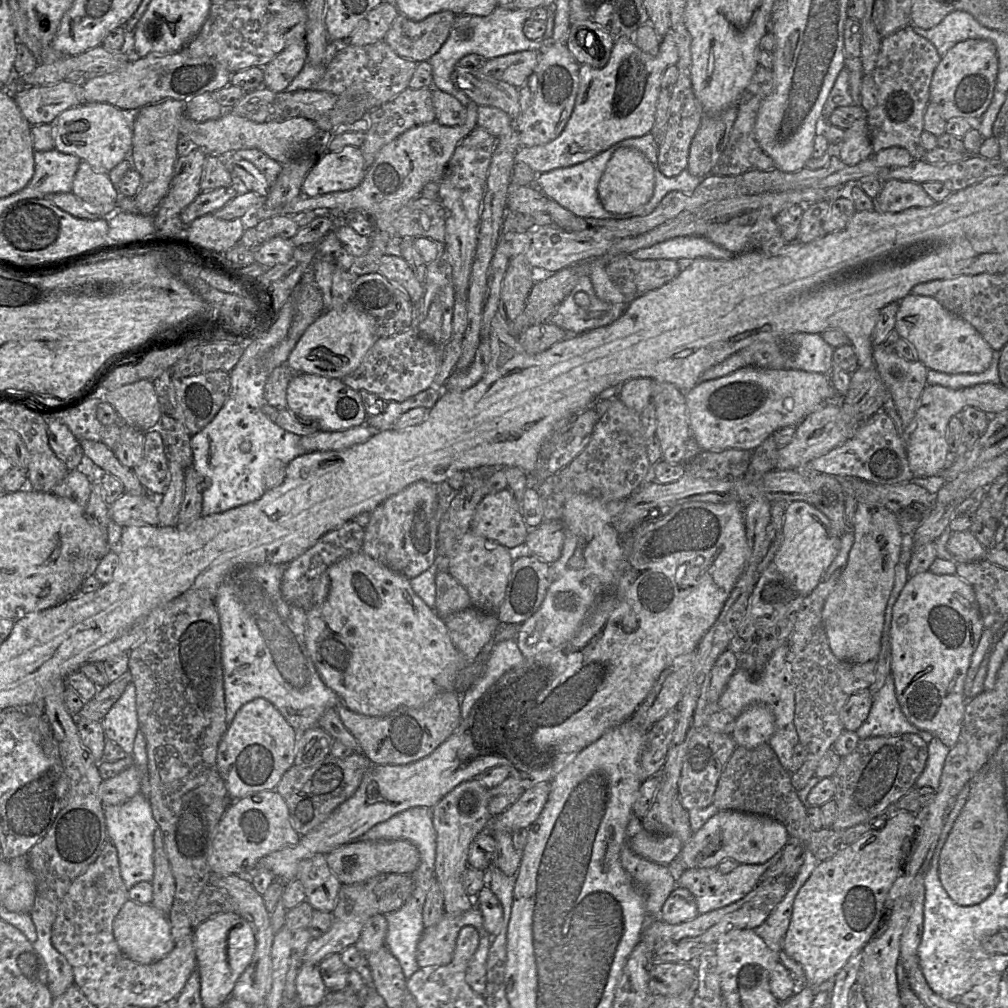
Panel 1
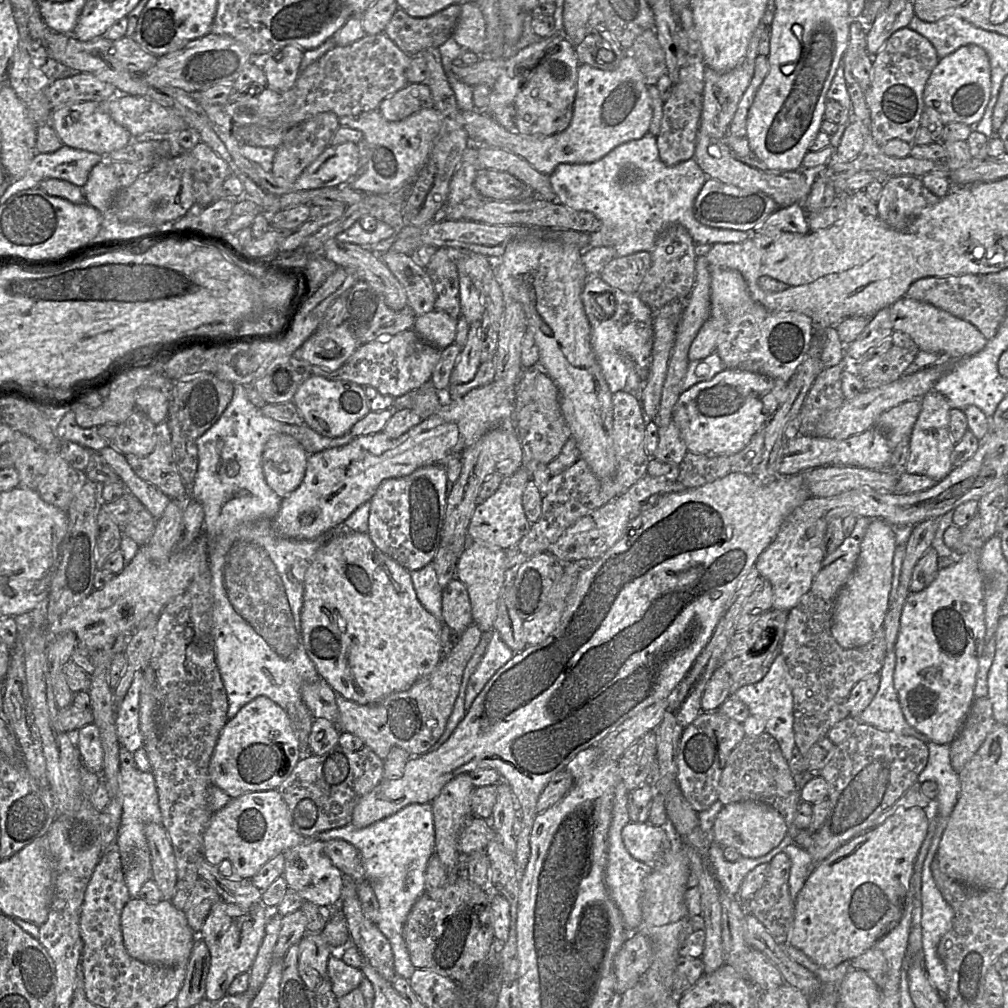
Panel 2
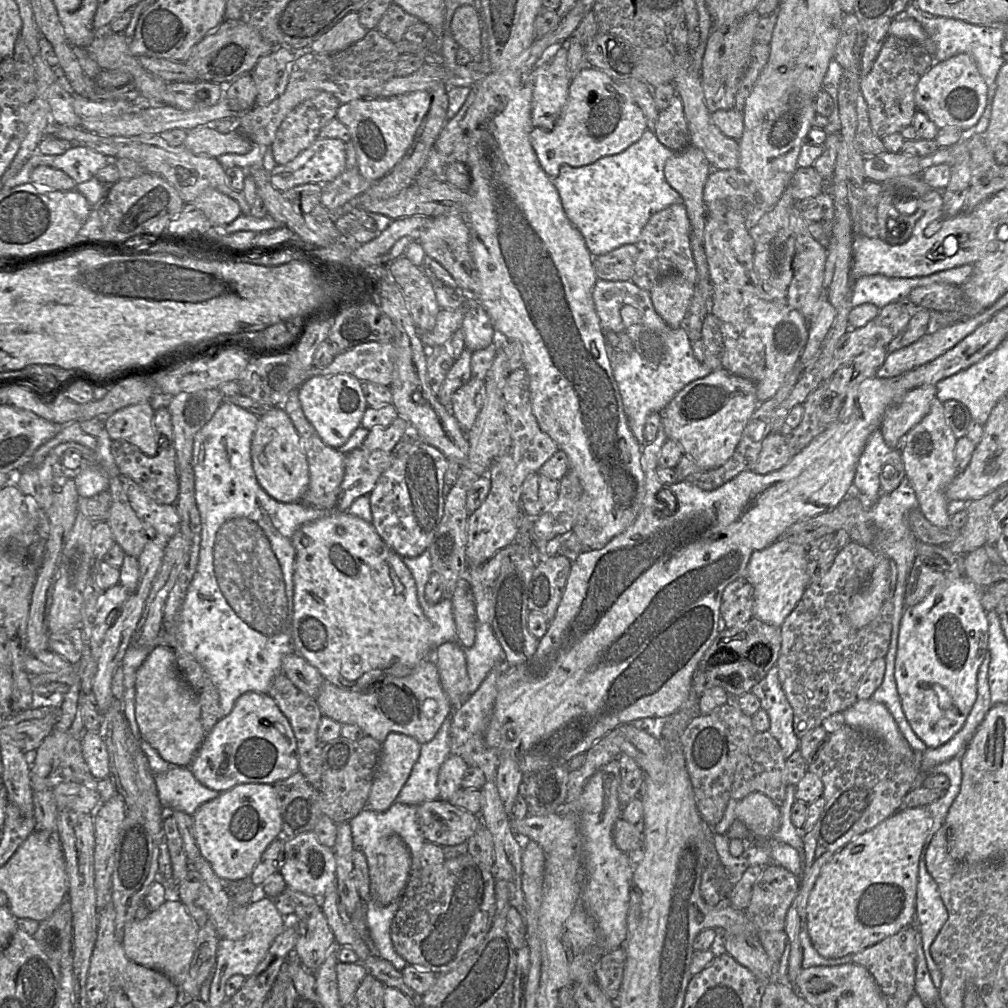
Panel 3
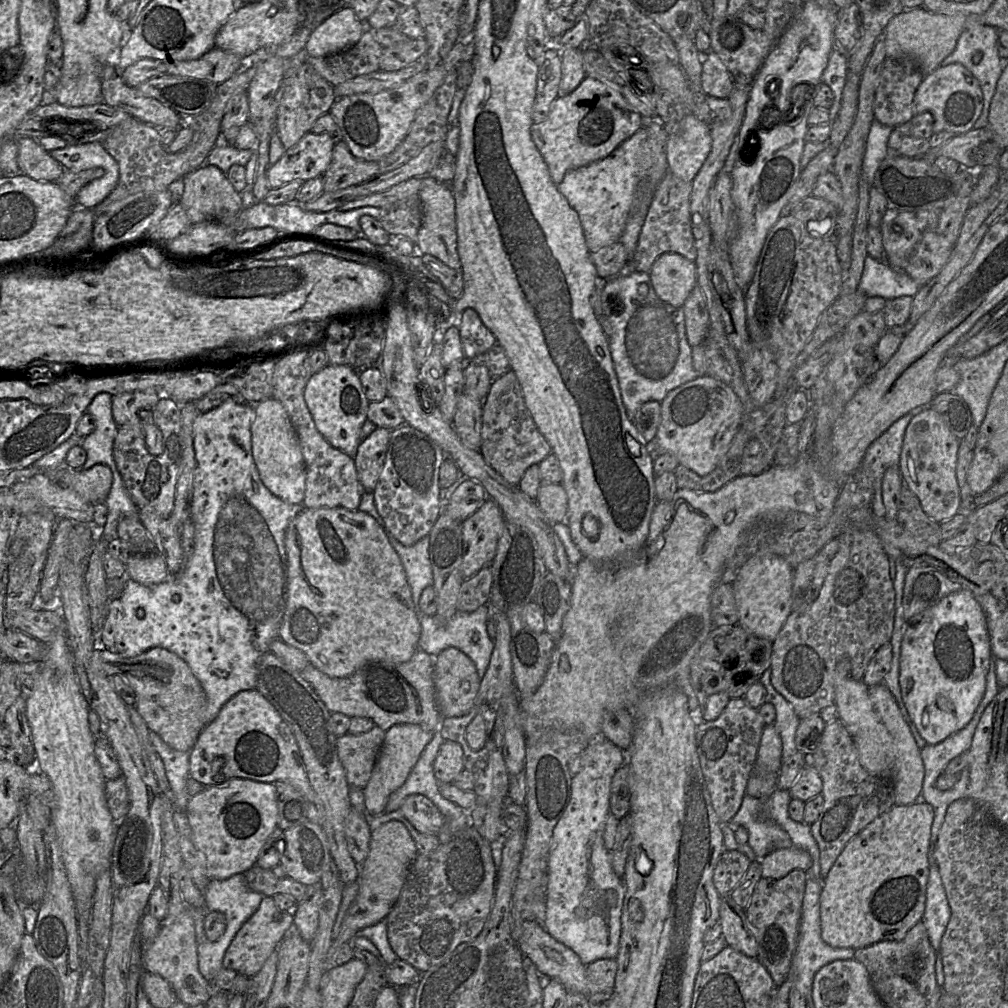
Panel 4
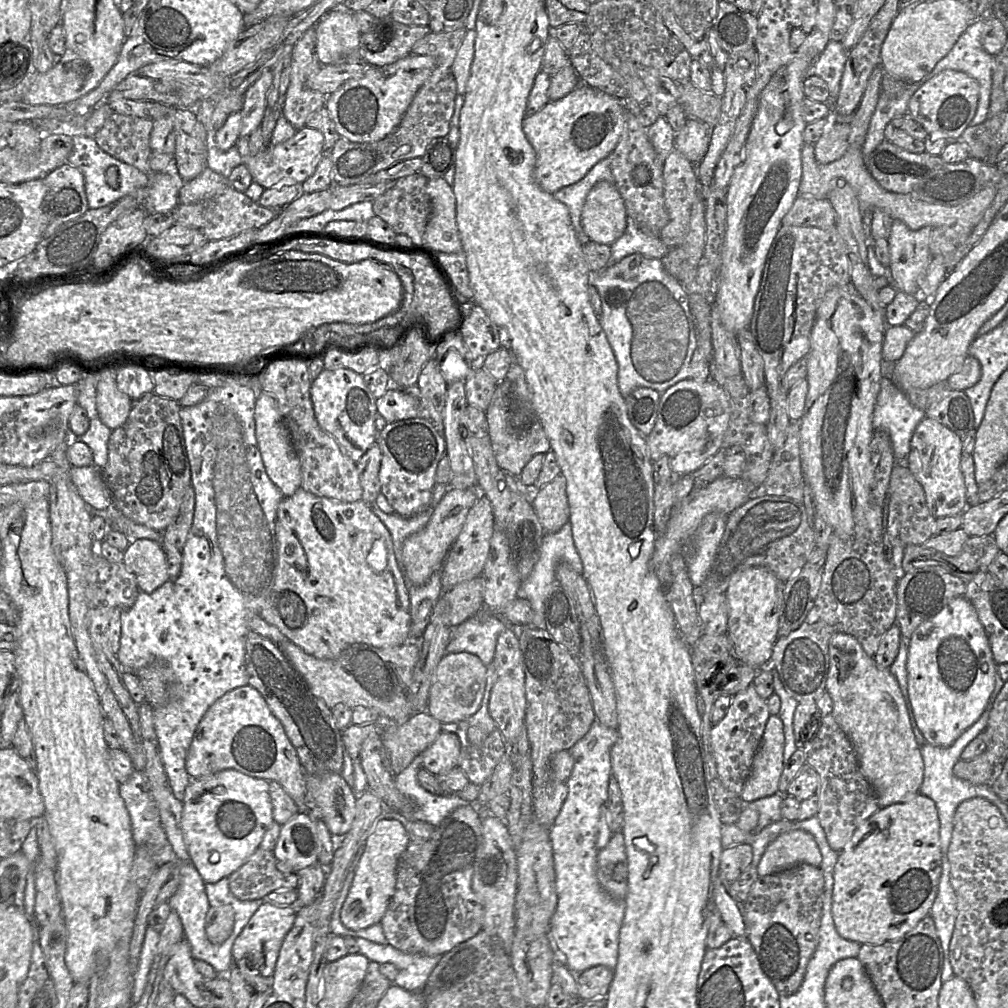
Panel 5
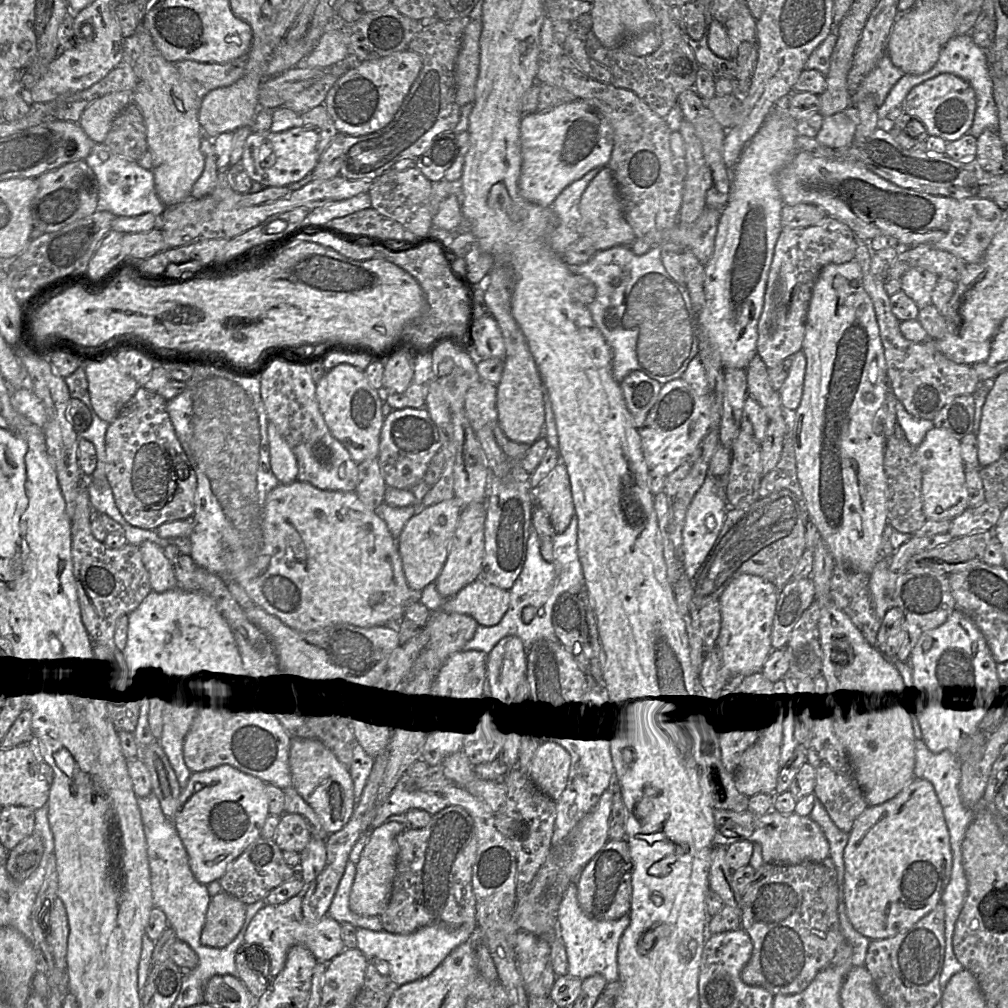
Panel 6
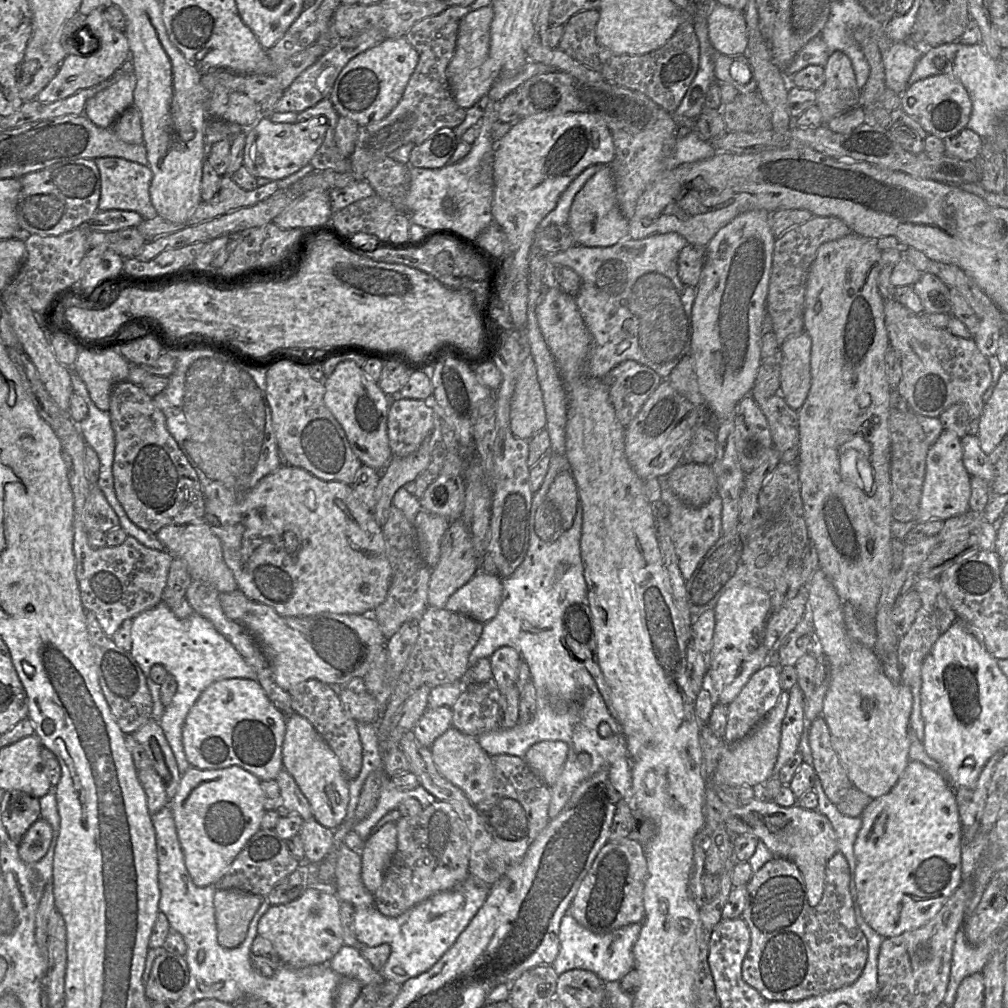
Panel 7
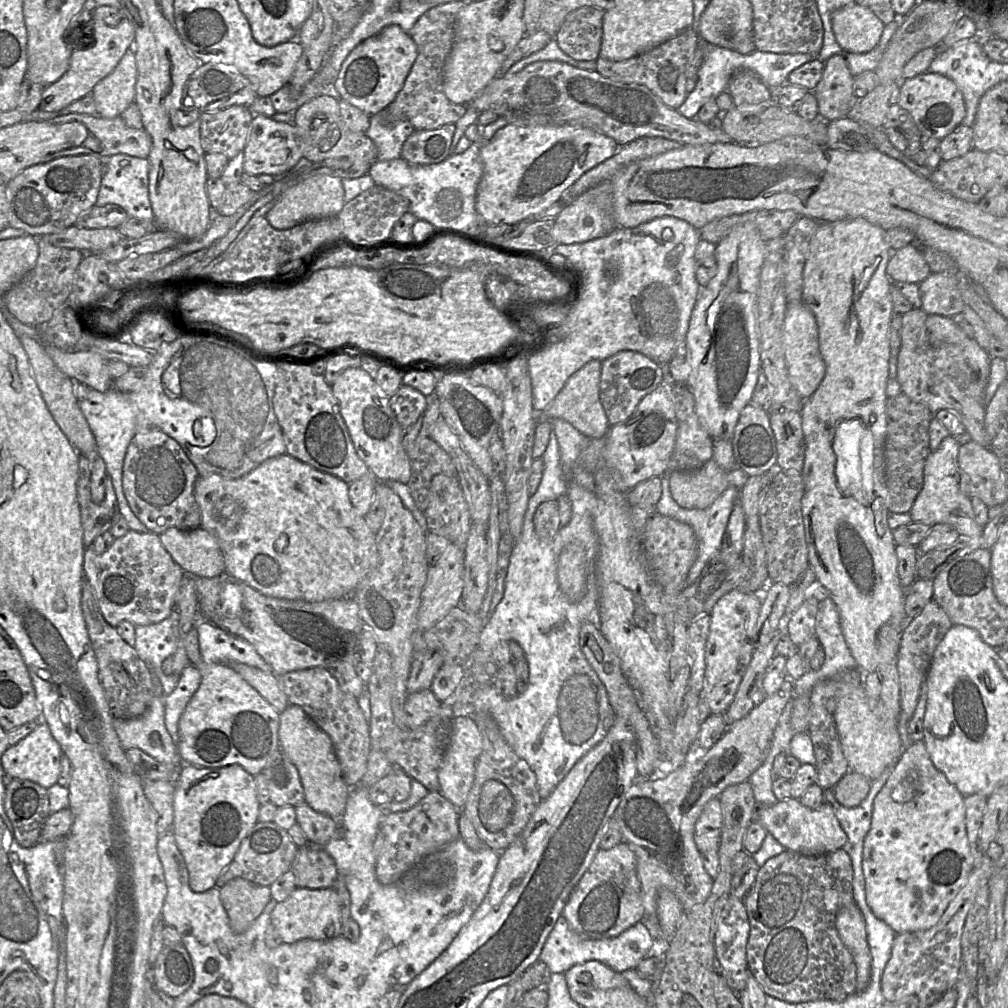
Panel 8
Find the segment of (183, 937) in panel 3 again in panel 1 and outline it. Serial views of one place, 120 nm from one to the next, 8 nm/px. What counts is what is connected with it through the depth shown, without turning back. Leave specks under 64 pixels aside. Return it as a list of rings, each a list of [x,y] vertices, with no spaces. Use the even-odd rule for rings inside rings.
[[[124,903],[113,921],[113,935],[122,953],[134,962],[150,964],[167,956],[176,946],[171,936],[168,916],[151,904]]]

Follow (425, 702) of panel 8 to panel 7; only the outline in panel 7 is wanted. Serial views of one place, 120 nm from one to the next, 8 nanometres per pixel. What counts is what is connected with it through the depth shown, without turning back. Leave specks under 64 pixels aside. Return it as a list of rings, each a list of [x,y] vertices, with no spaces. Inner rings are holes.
[[[427,707],[412,732],[424,747],[431,747],[434,741],[453,727],[452,711],[449,707]]]

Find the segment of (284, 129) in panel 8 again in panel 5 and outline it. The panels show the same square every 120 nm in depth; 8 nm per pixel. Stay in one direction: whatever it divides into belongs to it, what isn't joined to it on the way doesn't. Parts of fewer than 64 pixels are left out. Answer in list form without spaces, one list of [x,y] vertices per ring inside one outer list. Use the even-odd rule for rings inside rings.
[[[307,126],[296,131],[292,138],[277,145],[270,144],[265,147],[263,142],[262,151],[255,156],[250,156],[249,153],[249,137],[239,137],[235,146],[244,159],[244,164],[252,175],[253,181],[265,189],[282,184],[302,185],[315,173],[321,159],[326,154],[322,132]]]

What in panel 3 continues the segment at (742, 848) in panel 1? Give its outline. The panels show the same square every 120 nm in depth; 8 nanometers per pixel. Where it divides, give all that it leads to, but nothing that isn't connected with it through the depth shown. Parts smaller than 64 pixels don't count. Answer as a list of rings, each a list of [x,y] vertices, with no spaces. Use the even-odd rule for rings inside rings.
[[[752,792],[737,801],[735,815],[756,840],[770,839],[781,823],[779,807],[761,792]]]

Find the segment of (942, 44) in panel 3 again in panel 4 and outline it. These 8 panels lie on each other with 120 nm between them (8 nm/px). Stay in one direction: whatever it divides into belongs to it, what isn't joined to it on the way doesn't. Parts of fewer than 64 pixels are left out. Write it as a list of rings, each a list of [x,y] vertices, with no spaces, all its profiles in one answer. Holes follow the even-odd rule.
[[[971,24],[967,26],[959,36],[954,51],[940,65],[947,66],[952,63],[961,63],[978,80],[982,91],[982,109],[973,125],[974,129],[987,127],[991,99],[995,93],[996,85],[1003,69],[1003,60],[998,54],[996,46],[997,36],[998,29],[993,26],[986,24]]]

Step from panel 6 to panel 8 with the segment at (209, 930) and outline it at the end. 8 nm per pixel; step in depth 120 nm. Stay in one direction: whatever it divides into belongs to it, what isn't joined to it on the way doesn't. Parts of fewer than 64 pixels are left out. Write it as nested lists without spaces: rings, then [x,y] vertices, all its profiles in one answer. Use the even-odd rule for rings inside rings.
[[[234,878],[220,888],[220,899],[236,934],[244,933],[272,899],[269,886]]]

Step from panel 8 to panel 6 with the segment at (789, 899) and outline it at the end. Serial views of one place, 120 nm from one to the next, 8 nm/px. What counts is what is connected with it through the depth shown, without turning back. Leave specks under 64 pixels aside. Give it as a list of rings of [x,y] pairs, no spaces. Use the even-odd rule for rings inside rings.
[[[827,857],[820,863],[763,864],[759,869],[755,870],[750,884],[739,898],[739,907],[740,927],[749,935],[753,945],[751,958],[741,971],[741,979],[746,985],[764,988],[773,996],[794,995],[805,990],[815,976],[831,964],[837,949],[845,942],[839,925],[837,871],[830,857]]]

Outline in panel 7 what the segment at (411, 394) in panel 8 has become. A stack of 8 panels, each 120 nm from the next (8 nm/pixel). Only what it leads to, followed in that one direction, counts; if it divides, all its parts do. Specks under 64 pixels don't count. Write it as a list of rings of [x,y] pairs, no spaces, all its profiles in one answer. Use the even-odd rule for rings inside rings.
[[[423,400],[392,402],[387,417],[387,434],[393,457],[415,452],[434,428],[433,409]]]

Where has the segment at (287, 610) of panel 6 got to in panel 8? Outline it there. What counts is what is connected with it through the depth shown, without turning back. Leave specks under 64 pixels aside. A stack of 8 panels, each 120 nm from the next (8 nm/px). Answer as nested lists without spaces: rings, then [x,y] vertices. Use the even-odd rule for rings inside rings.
[[[288,454],[269,458],[238,479],[227,479],[217,474],[199,476],[194,485],[194,496],[201,511],[202,521],[200,526],[217,538],[224,557],[225,572],[248,584],[263,595],[308,602],[348,597],[379,563],[376,534],[369,529],[364,518],[355,512],[349,498],[349,484]]]

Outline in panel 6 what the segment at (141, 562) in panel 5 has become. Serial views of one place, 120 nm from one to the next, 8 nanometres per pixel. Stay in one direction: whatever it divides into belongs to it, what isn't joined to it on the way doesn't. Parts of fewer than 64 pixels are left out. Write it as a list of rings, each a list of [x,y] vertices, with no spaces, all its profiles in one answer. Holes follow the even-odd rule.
[[[145,541],[139,546],[145,568],[149,573],[152,591],[164,593],[177,587],[177,580],[173,572],[173,564],[167,559],[164,549],[154,542]]]

